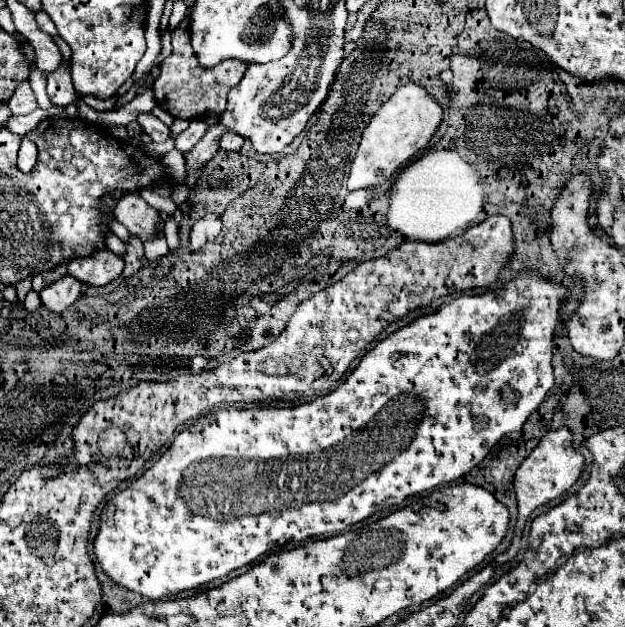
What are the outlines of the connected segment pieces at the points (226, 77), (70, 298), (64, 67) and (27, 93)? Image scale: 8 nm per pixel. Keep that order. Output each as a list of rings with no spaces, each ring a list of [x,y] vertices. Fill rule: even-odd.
[[[185,19],[179,25],[179,29],[173,31],[173,53],[161,63],[161,75],[153,81],[153,93],[157,105],[169,115],[181,119],[201,119],[207,111],[213,113],[225,111],[227,93],[241,81],[245,69],[247,63],[243,61],[225,61],[213,69],[199,67],[197,57],[189,43],[189,19]]]
[[[69,275],[61,277],[59,281],[51,283],[39,293],[43,307],[47,307],[53,313],[63,313],[65,309],[69,309],[79,295],[81,295],[81,283],[77,283]]]
[[[61,61],[61,65],[53,71],[47,73],[47,95],[53,105],[65,107],[79,99],[79,95],[73,89],[73,81],[69,77],[69,63]]]
[[[25,79],[17,85],[17,89],[15,89],[15,93],[13,93],[13,97],[9,99],[7,105],[13,111],[13,115],[27,115],[27,113],[37,109],[37,99],[33,97],[29,79]]]

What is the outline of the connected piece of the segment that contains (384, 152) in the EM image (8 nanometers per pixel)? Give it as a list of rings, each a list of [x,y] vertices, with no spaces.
[[[407,83],[399,87],[391,95],[391,99],[373,115],[371,123],[363,131],[357,157],[351,165],[351,177],[347,181],[349,191],[373,189],[383,185],[417,151],[427,147],[441,121],[443,121],[443,107],[439,107],[439,101],[431,97],[421,83]]]

